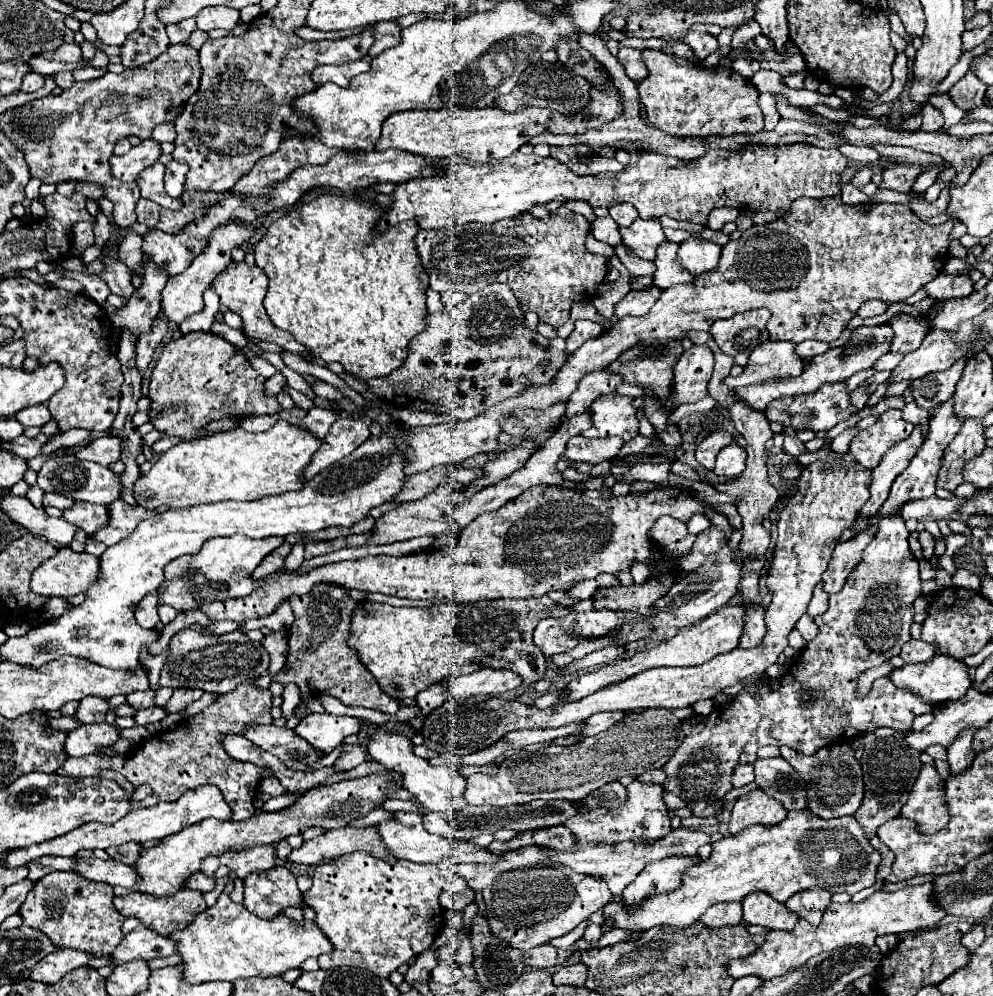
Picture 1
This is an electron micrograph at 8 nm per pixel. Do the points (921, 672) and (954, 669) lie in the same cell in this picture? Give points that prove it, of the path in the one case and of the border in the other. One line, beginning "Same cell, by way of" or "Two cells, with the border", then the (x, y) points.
Same cell, by way of (939, 677)

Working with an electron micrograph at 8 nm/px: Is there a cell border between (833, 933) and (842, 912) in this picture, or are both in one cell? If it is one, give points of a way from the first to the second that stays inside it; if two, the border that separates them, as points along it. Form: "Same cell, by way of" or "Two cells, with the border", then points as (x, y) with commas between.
Same cell, by way of (837, 923)

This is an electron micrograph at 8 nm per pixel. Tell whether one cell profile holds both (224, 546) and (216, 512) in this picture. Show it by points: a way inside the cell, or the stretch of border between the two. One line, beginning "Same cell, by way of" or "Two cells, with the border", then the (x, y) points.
Two cells, with the border (186, 555), (196, 555), (203, 546), (203, 543), (212, 538), (232, 537), (233, 535), (241, 534), (251, 537), (251, 539), (263, 539)

